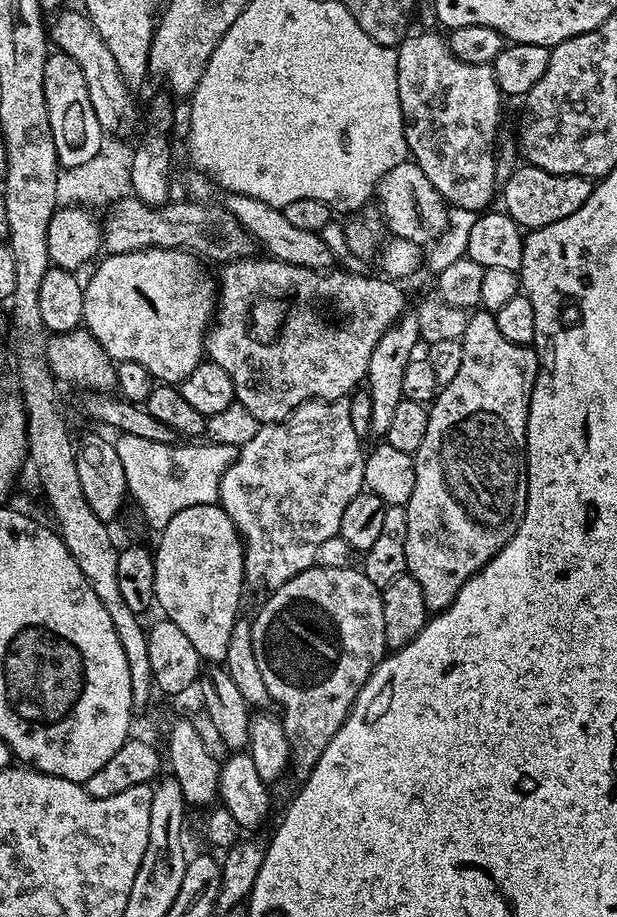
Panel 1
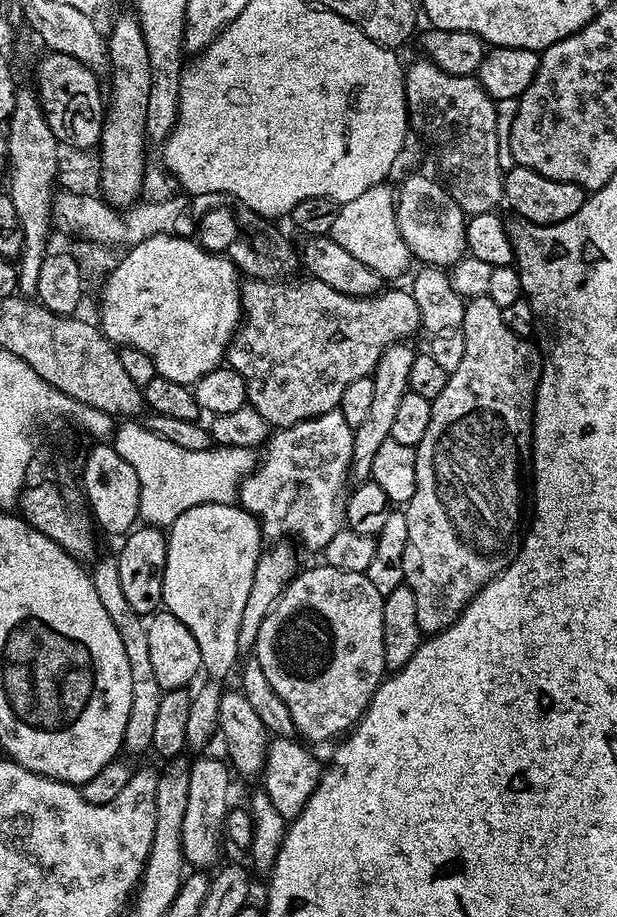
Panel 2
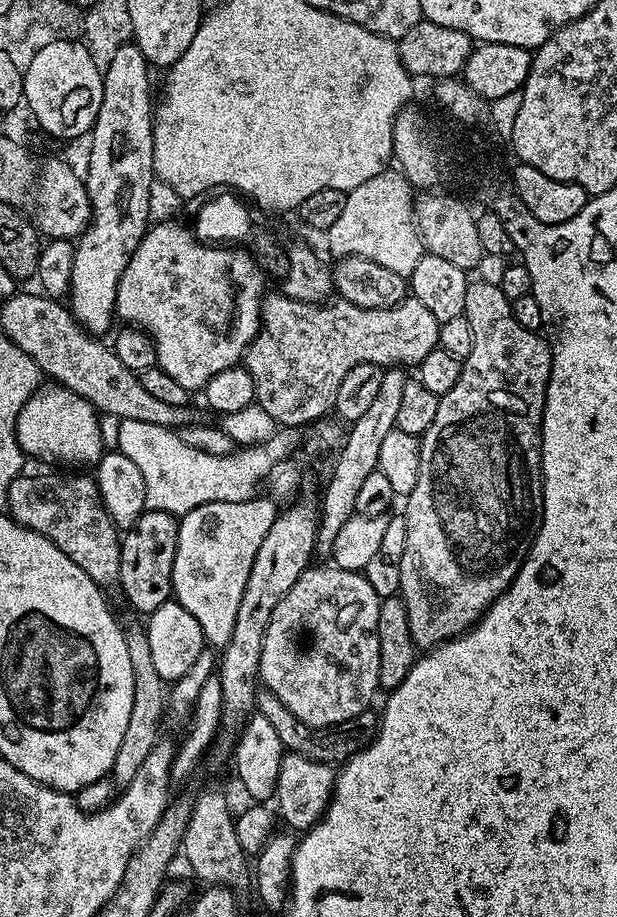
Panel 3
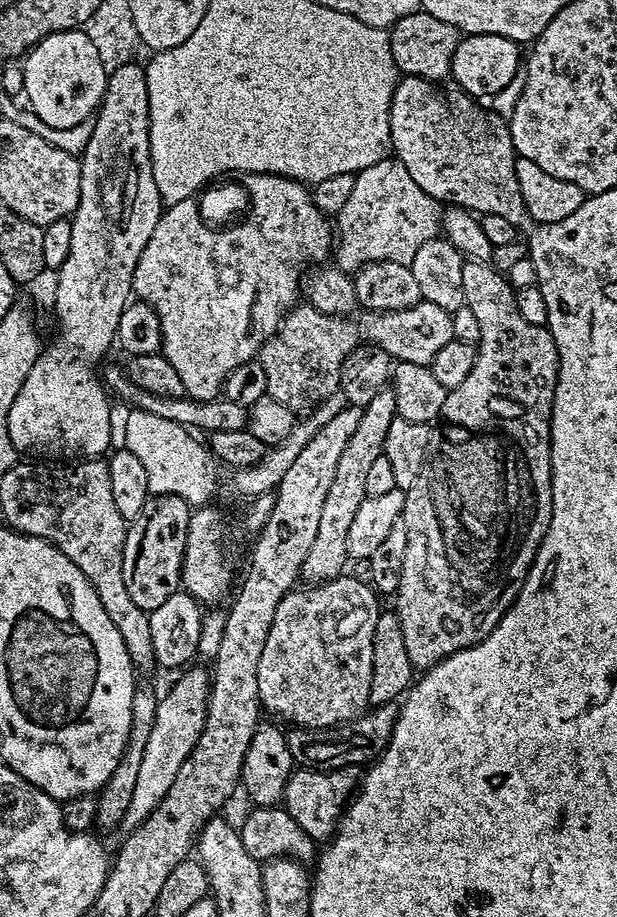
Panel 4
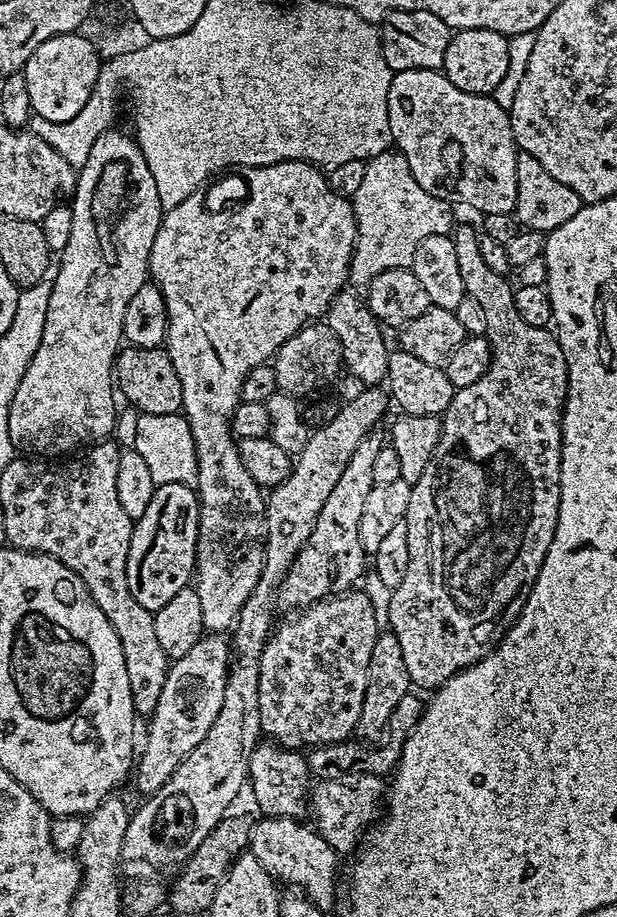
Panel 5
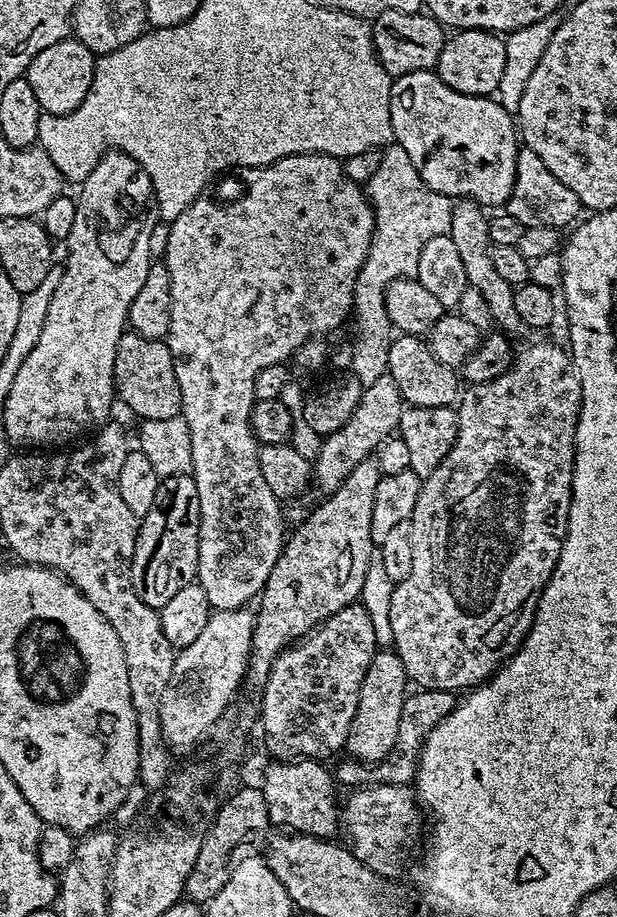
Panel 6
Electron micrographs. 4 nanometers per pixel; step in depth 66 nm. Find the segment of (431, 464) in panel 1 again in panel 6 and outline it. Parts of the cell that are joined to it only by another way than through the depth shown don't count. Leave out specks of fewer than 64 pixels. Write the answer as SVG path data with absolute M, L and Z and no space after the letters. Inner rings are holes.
M457 199L452 205L452 221L448 235L454 238L454 247L462 257L462 267L468 275L468 286L476 288L478 294L482 294L483 301L490 308L495 327L513 334L512 332L521 331L522 328L518 314L514 310L514 287L494 270L494 264L491 262L492 239L488 233L488 221L489 217L481 205L474 203L473 200ZM548 340L528 344L521 352L517 351L513 355L509 368L498 378L485 384L465 387L456 408L458 430L454 438L454 446L450 446L450 454L446 454L446 458L442 458L440 465L429 476L423 477L418 502L414 502L414 514L411 519L414 563L410 566L410 575L403 582L395 585L390 598L392 648L398 654L409 681L417 689L460 694L483 684L520 649L520 643L532 628L532 620L536 616L540 595L550 582L560 557L572 497L576 423L580 417L582 388L576 367L572 365L571 355L563 347L561 348L556 344L551 344Z

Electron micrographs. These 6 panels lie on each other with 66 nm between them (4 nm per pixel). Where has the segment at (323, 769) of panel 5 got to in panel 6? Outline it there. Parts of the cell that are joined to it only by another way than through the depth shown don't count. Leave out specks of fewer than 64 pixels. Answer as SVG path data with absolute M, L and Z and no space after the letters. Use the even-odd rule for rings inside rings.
M416 690L404 697L402 719L398 721L398 739L394 742L394 750L386 754L384 760L377 764L362 764L359 760L344 758L337 768L334 768L334 779L337 785L367 786L369 784L402 784L411 785L416 779L416 765L420 763L420 748L424 739L446 718L456 707L457 697L450 692L429 692Z

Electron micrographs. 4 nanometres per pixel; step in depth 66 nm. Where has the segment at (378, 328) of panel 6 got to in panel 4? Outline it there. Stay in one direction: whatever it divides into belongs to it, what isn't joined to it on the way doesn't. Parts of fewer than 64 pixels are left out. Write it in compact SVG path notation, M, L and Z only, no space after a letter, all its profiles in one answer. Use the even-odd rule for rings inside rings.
M387 156L373 166L355 175L353 193L349 201L336 214L335 265L343 272L354 274L364 265L372 262L390 261L411 267L414 254L423 242L435 239L442 230L443 209L441 203L426 194L414 178L410 176L405 164L394 156Z

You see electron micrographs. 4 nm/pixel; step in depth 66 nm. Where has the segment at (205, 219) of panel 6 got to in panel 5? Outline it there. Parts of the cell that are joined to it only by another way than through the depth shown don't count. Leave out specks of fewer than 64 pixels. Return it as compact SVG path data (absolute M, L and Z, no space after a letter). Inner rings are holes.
M283 160L261 168L245 168L242 175L247 180L248 196L243 203L237 204L224 212L211 212L204 204L204 192L190 194L186 202L178 202L178 206L167 209L161 215L158 234L154 234L154 246L150 250L148 270L151 279L160 288L162 298L166 302L168 312L168 335L166 351L172 360L174 370L178 374L178 382L182 382L182 412L188 418L188 425L196 447L196 478L194 487L200 497L200 537L196 543L196 570L194 587L198 594L198 602L202 602L202 622L204 631L208 634L224 634L236 623L242 606L246 606L246 598L258 586L258 578L264 565L264 535L266 534L266 496L261 487L250 476L243 465L239 454L239 443L232 430L232 416L236 407L242 402L240 391L244 385L246 374L254 370L254 366L267 364L275 357L276 352L284 345L298 329L319 321L327 313L340 292L345 291L349 283L348 269L351 266L352 253L356 249L355 212L351 199L334 194L328 185L328 177L319 167L304 161Z

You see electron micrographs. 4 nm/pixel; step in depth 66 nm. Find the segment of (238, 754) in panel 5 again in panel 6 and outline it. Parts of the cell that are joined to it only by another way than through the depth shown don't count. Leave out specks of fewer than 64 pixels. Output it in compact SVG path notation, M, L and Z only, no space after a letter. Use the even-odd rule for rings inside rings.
M386 374L378 382L369 383L360 393L358 406L354 414L338 430L323 437L320 441L320 453L314 461L314 484L321 488L321 493L337 492L342 482L358 466L358 462L369 459L379 448L382 441L389 439L400 427L400 415L406 405L400 399L398 386Z

